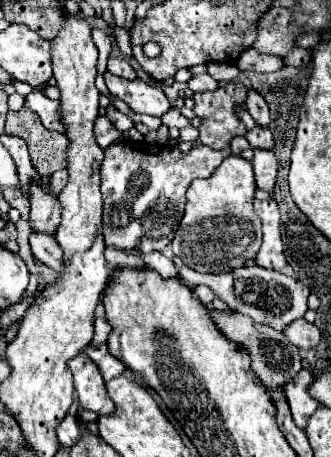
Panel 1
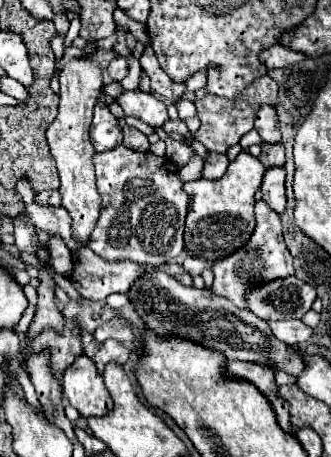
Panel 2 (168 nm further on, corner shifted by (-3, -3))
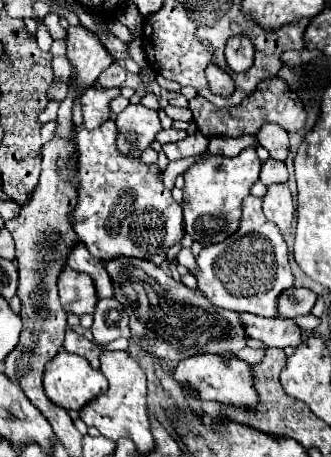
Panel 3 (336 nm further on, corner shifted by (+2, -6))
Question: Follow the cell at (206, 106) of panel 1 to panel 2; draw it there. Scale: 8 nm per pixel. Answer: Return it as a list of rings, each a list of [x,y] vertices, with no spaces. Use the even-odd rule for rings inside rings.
[[[264,76],[264,78],[258,78],[254,84],[250,84],[242,96],[238,96],[236,100],[226,100],[226,98],[220,98],[220,96],[212,96],[212,94],[206,94],[204,98],[196,98],[194,100],[194,106],[196,106],[196,116],[200,118],[200,128],[198,132],[194,134],[194,140],[204,144],[208,150],[212,152],[220,152],[224,154],[230,146],[238,144],[238,140],[250,132],[254,128],[254,116],[258,112],[258,108],[262,104],[270,104],[270,106],[278,106],[278,84]]]

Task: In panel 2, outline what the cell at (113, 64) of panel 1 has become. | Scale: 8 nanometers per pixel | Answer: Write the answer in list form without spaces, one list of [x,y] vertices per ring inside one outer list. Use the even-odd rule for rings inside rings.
[[[114,58],[112,62],[110,62],[110,66],[108,66],[108,74],[110,74],[110,78],[112,80],[124,80],[126,78],[126,74],[128,74],[128,62],[126,62],[126,58]]]

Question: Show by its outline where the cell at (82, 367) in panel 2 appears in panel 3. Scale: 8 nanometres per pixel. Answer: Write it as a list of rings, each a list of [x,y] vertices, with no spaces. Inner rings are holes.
[[[59,351],[45,369],[43,387],[55,405],[61,405],[67,411],[79,411],[107,391],[107,379],[91,369],[87,359]]]

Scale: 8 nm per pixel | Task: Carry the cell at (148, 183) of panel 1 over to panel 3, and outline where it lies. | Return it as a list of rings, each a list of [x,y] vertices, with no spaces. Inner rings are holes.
[[[109,119],[95,131],[77,131],[77,149],[79,149],[79,173],[81,173],[81,187],[79,187],[79,201],[75,209],[69,213],[71,225],[77,231],[79,239],[87,245],[89,253],[99,261],[111,261],[117,257],[137,257],[147,259],[155,265],[167,261],[167,251],[173,245],[179,245],[183,239],[183,211],[181,205],[171,197],[169,189],[165,189],[161,181],[161,171],[157,165],[145,165],[137,159],[129,159],[119,153],[117,145],[117,127]],[[165,221],[173,223],[171,231],[165,235]]]

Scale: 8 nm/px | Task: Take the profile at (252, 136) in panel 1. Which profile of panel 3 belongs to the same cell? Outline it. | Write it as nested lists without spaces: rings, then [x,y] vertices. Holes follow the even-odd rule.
[[[267,159],[261,165],[261,183],[263,185],[273,185],[273,183],[285,183],[287,181],[287,167],[283,161],[277,159]]]

